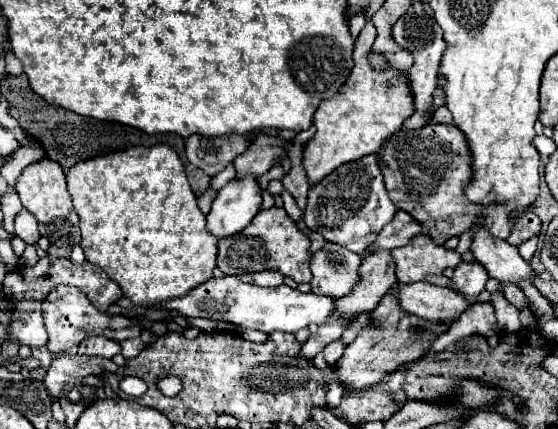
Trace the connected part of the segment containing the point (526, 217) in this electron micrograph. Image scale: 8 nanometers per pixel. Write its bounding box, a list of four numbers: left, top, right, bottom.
[508,211,540,245]

